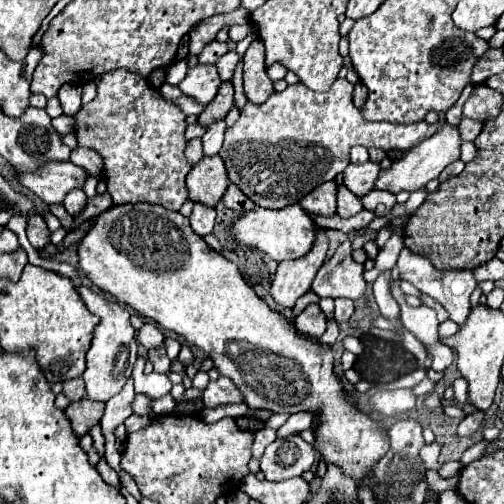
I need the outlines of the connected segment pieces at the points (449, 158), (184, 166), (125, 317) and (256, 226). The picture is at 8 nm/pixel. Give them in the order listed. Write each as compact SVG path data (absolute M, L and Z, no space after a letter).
M444 124L438 134L434 134L432 138L420 142L420 146L414 146L412 150L408 150L400 160L396 160L388 170L380 172L380 178L376 180L376 188L380 190L390 190L390 192L400 192L400 190L420 190L424 188L430 180L438 178L438 174L452 162L456 162L460 158L460 144L462 144L462 136L458 126L450 126Z
M118 68L96 78L96 92L96 98L90 104L84 104L76 114L76 136L80 146L94 148L104 158L104 174L114 204L150 202L162 204L170 210L180 210L180 206L188 198L186 176L190 172L190 164L184 156L186 116L178 106L160 98L158 90L150 88L146 78L140 78L138 74L132 74L128 70Z
M78 286L78 294L82 296L88 310L100 318L100 322L94 330L92 346L86 352L86 372L82 374L82 378L86 382L86 396L90 400L106 402L122 390L128 374L134 368L136 352L138 352L138 344L134 338L136 330L130 326L130 314L118 302L112 302L112 300L104 298L102 294L92 292L88 286Z
M298 204L296 206L286 206L282 210L264 210L264 208L254 208L240 216L236 222L228 226L230 236L244 246L258 248L266 252L272 260L282 262L282 260L292 260L292 258L302 258L314 242L314 222L306 210L302 210Z

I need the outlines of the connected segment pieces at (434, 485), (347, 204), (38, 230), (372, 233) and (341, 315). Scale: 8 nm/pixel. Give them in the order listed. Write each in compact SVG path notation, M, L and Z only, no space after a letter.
M428 470L428 472L426 472L426 482L428 482L428 492L442 494L442 492L446 492L446 490L450 490L450 488L456 488L456 484L458 484L458 476L442 478L438 472Z
M346 186L338 188L338 214L342 218L350 218L350 216L358 214L362 208L364 206L356 194L350 194L350 190Z
M40 214L28 218L28 240L36 250L50 244L50 230L46 226L46 220Z
M350 230L348 232L348 238L350 238L354 250L362 248L366 242L376 242L376 236L378 236L376 230Z
M336 298L336 322L342 326L342 324L348 324L352 314L354 314L354 302L352 300L344 300L344 298Z

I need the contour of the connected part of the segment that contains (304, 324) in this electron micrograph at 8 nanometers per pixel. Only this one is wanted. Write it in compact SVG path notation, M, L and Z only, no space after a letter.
M310 304L296 316L294 326L308 338L320 338L326 332L326 316L318 304Z

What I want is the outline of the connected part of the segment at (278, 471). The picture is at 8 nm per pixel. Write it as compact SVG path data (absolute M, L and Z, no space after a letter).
M292 434L288 438L274 440L264 450L264 456L260 460L260 470L268 480L280 482L308 472L314 464L314 458L316 454L312 446L298 434Z

